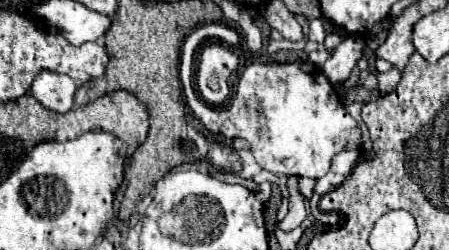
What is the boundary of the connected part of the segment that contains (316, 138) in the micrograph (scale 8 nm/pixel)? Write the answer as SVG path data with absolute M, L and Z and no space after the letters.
M204 23L196 27L182 45L180 79L188 107L202 121L202 125L228 139L242 137L250 143L250 151L258 165L270 173L298 175L298 177L324 177L330 169L334 155L344 149L360 149L362 131L358 123L348 115L338 99L334 85L324 77L322 69L306 63L249 63L238 79L236 93L224 105L208 105L200 93L196 93L196 55L206 41L218 39L234 46L240 43L240 35L224 23Z

